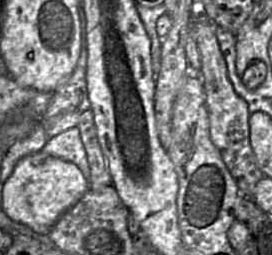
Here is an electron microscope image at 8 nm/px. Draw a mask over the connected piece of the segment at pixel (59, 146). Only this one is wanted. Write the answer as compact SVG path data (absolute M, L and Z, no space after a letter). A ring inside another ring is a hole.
M77 126L50 138L41 151L50 156L73 162L83 173L85 179L90 182L87 154Z

